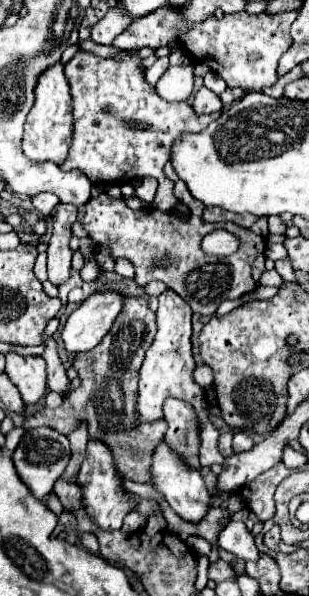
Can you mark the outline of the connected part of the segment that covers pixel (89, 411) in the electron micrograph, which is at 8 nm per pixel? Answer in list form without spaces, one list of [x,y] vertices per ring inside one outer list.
[[[127,298],[121,314],[113,322],[99,346],[89,352],[75,354],[73,368],[79,372],[81,386],[65,396],[57,410],[45,408],[25,420],[25,428],[55,428],[61,434],[71,434],[79,424],[87,424],[89,438],[101,438],[113,450],[115,468],[121,476],[149,484],[149,464],[155,446],[167,430],[165,420],[137,422],[137,370],[157,332],[155,312],[149,310],[145,298]]]

